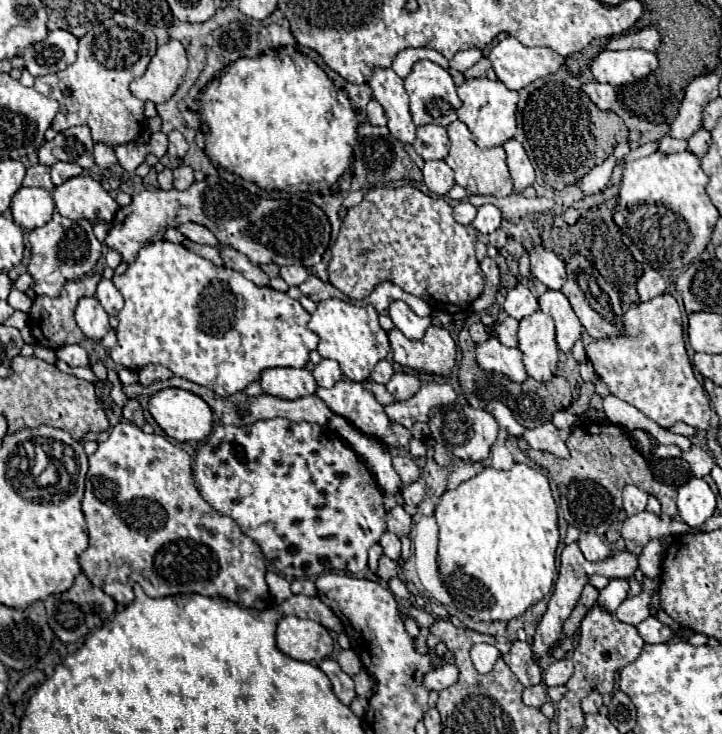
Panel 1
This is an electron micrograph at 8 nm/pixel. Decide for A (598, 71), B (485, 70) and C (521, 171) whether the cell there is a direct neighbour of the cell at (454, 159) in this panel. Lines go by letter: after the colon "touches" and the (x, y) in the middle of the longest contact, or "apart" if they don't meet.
A: apart
B: apart
C: touches (508, 168)

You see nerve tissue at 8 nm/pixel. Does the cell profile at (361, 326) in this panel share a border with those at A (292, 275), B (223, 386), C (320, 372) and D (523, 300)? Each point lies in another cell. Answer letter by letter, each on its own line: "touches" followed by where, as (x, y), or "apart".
A: apart
B: touches (313, 331)
C: touches (337, 364)
D: apart

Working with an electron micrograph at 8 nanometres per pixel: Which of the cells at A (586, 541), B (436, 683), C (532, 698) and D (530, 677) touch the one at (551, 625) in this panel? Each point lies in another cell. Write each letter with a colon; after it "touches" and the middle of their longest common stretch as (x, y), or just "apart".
A: touches (581, 551)
B: apart
C: apart
D: touches (532, 653)

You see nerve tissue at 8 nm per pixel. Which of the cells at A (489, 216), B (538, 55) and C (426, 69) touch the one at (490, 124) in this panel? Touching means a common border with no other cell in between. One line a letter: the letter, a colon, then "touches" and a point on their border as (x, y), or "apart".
A: apart
B: touches (507, 86)
C: touches (460, 102)

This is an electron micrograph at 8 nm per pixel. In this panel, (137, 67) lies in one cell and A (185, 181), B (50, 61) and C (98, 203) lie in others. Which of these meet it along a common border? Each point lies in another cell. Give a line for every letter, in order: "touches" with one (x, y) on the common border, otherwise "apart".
A: apart
B: touches (66, 66)
C: apart

